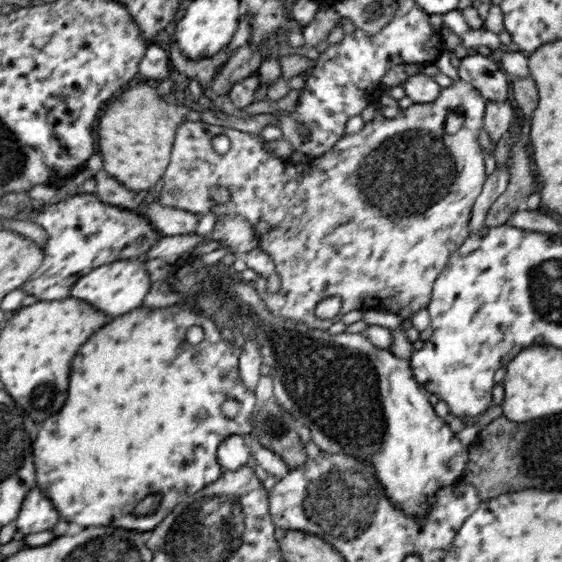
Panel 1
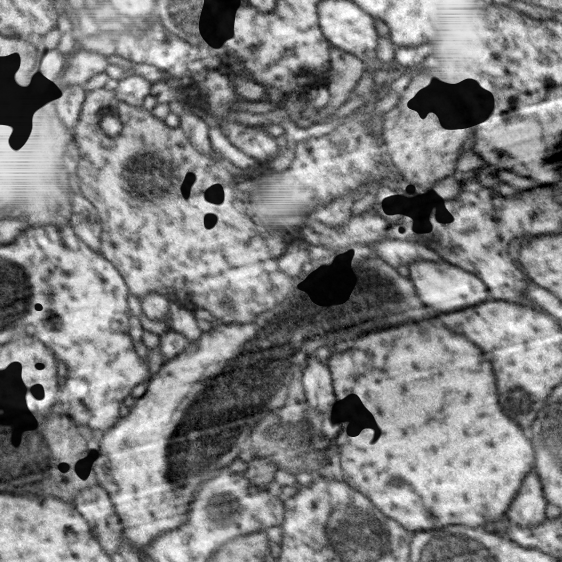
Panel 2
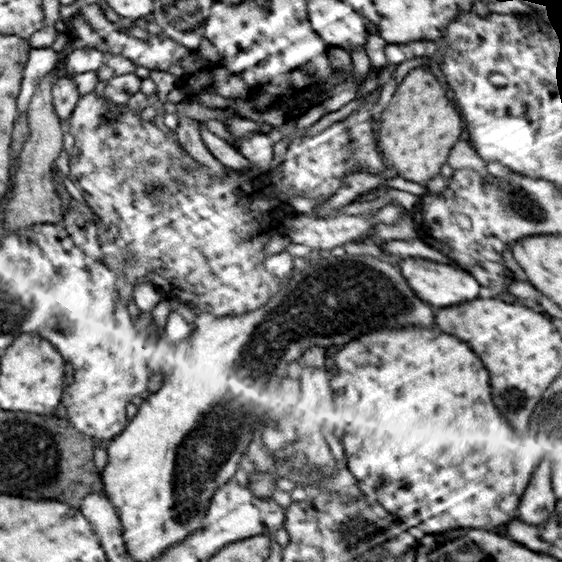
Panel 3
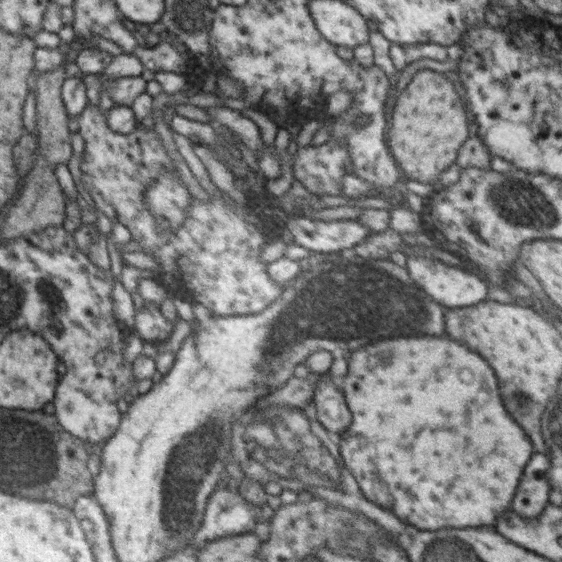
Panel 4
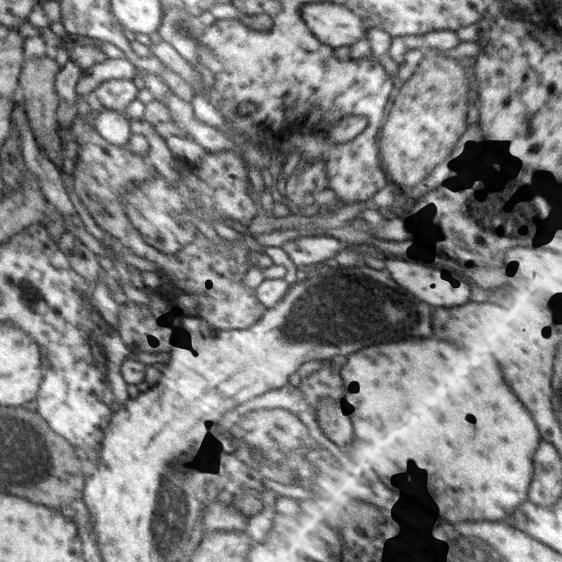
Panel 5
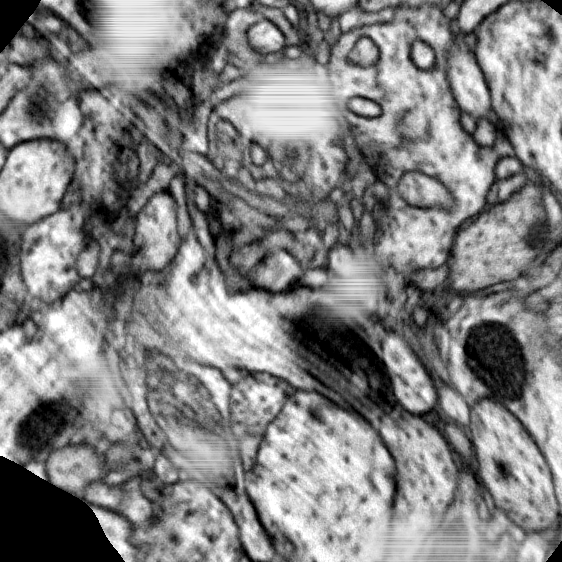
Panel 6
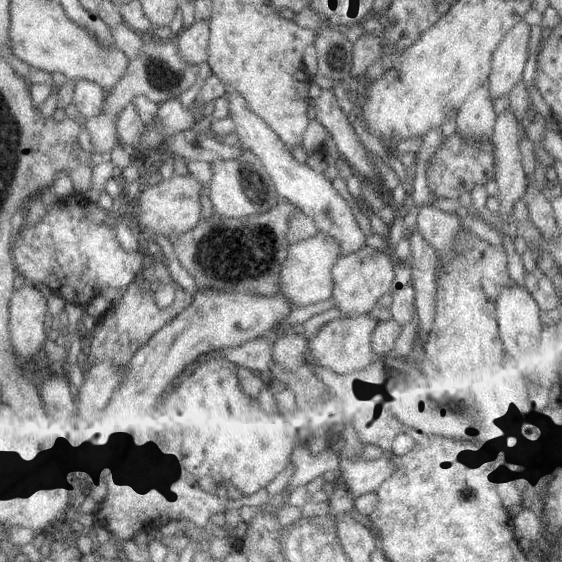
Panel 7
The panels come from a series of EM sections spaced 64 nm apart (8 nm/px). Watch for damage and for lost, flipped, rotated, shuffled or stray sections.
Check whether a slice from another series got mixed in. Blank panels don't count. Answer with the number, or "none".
7

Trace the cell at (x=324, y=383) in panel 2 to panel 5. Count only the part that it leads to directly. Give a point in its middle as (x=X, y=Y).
(x=333, y=419)

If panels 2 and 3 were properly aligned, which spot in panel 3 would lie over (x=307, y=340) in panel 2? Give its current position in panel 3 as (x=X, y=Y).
(x=300, y=338)

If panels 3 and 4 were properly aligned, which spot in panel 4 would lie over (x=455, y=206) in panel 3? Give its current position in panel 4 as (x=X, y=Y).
(x=462, y=208)

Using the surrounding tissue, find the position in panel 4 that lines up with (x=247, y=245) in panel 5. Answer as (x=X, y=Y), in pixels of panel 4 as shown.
(x=253, y=221)

